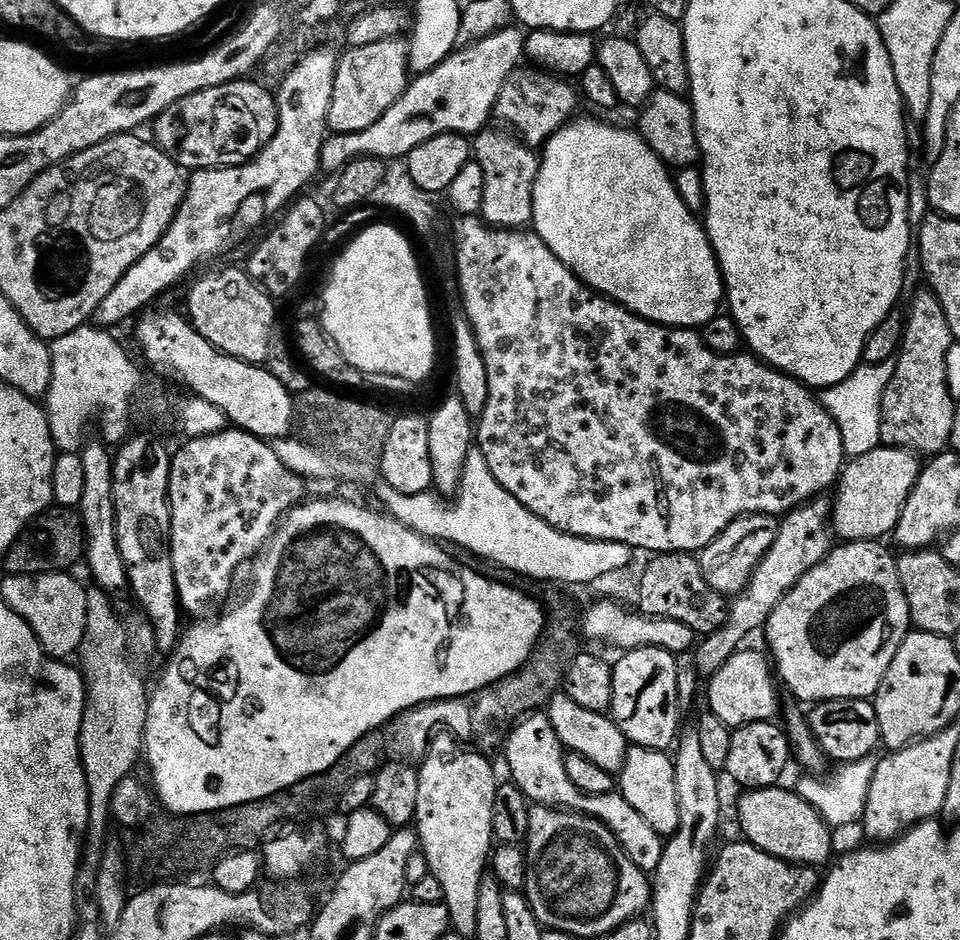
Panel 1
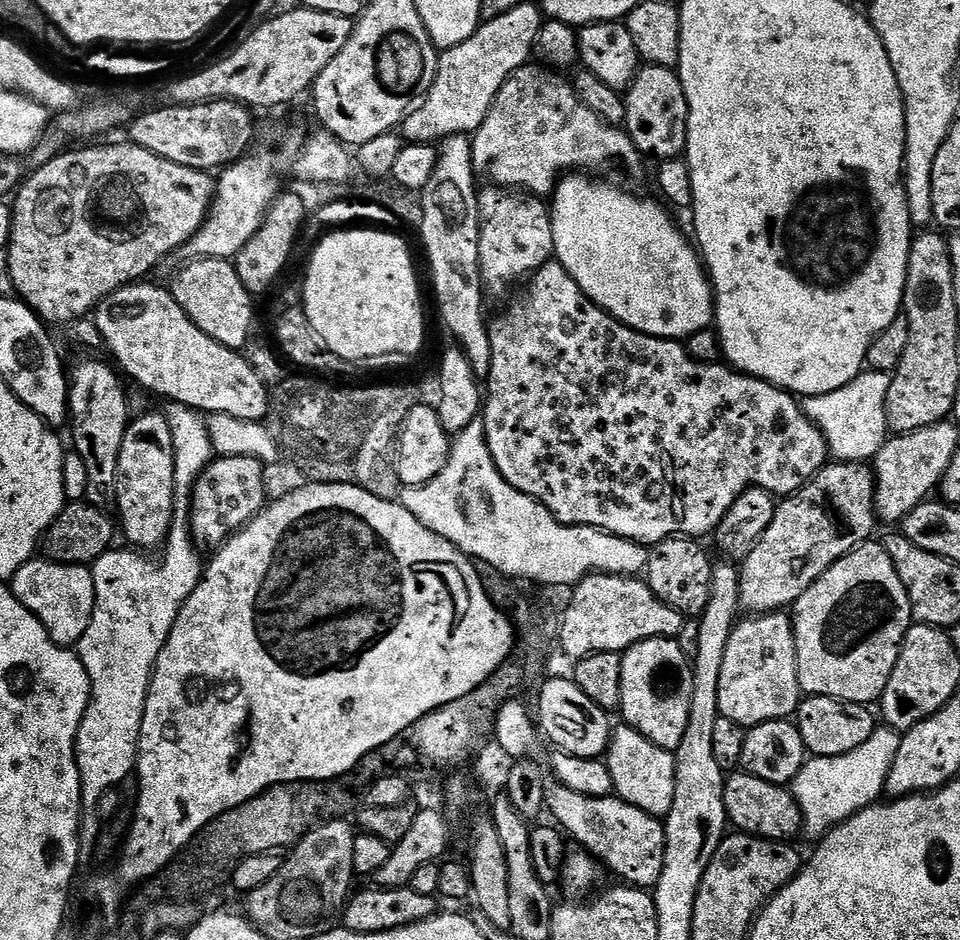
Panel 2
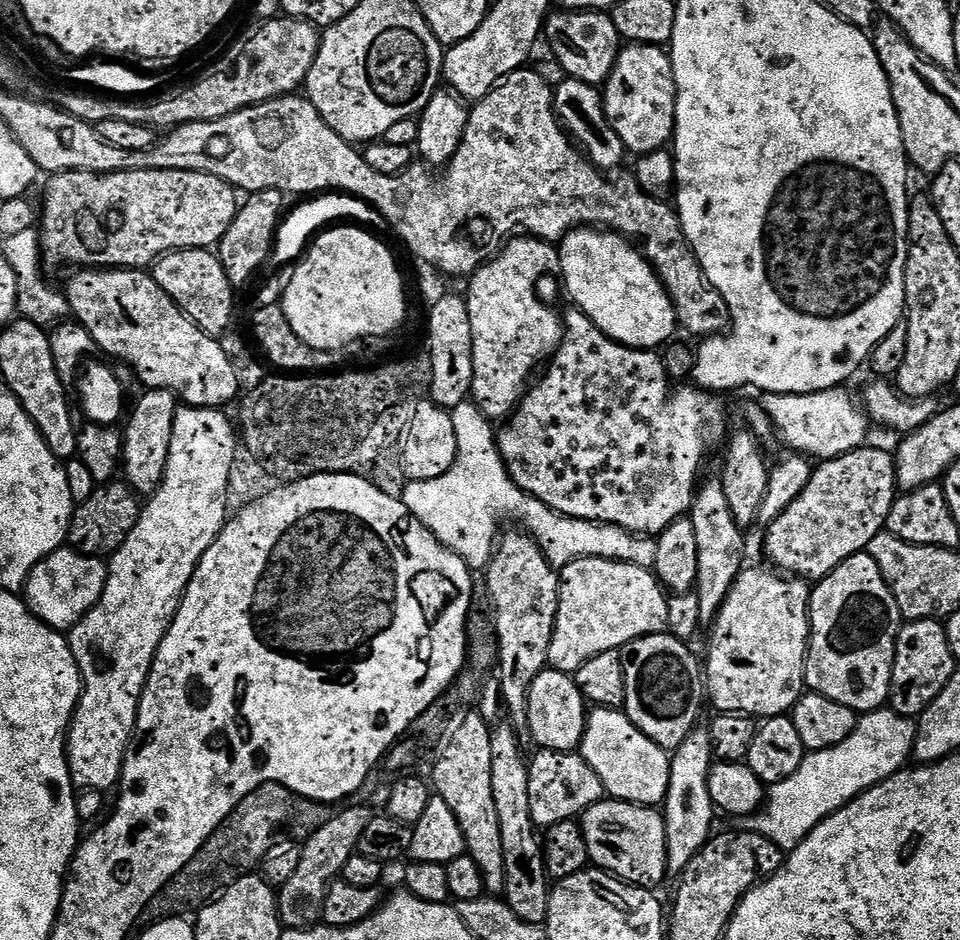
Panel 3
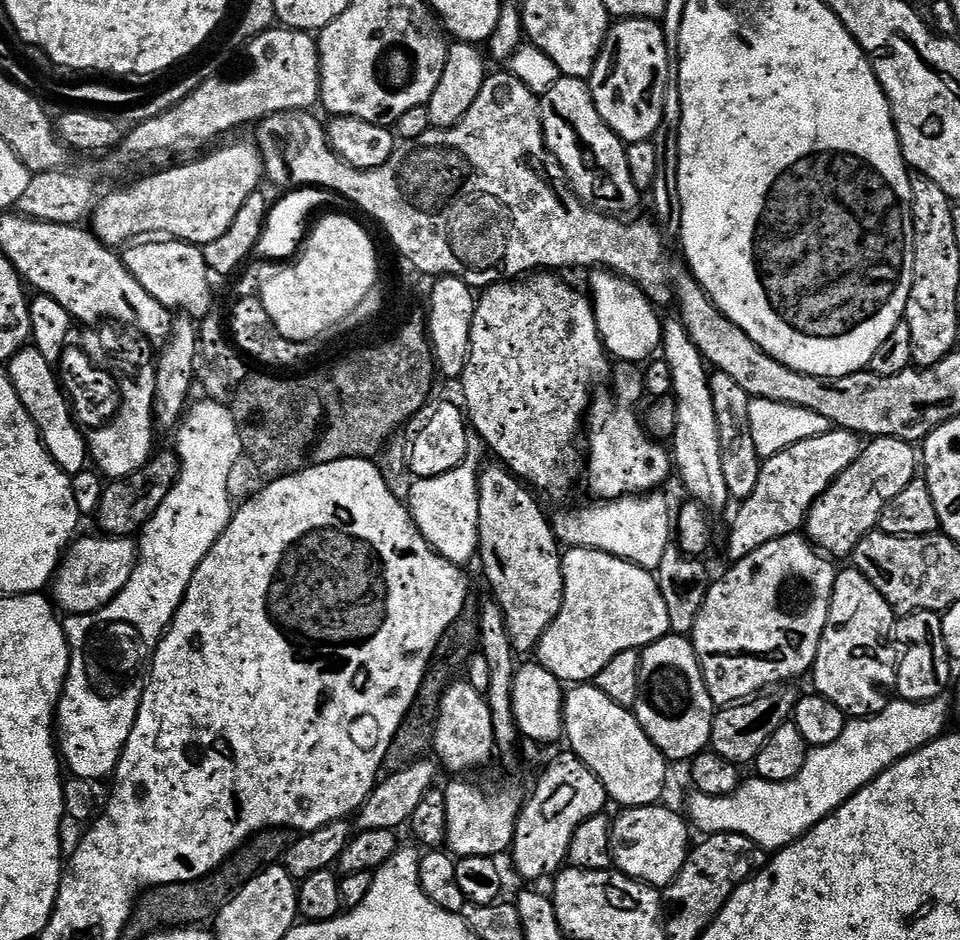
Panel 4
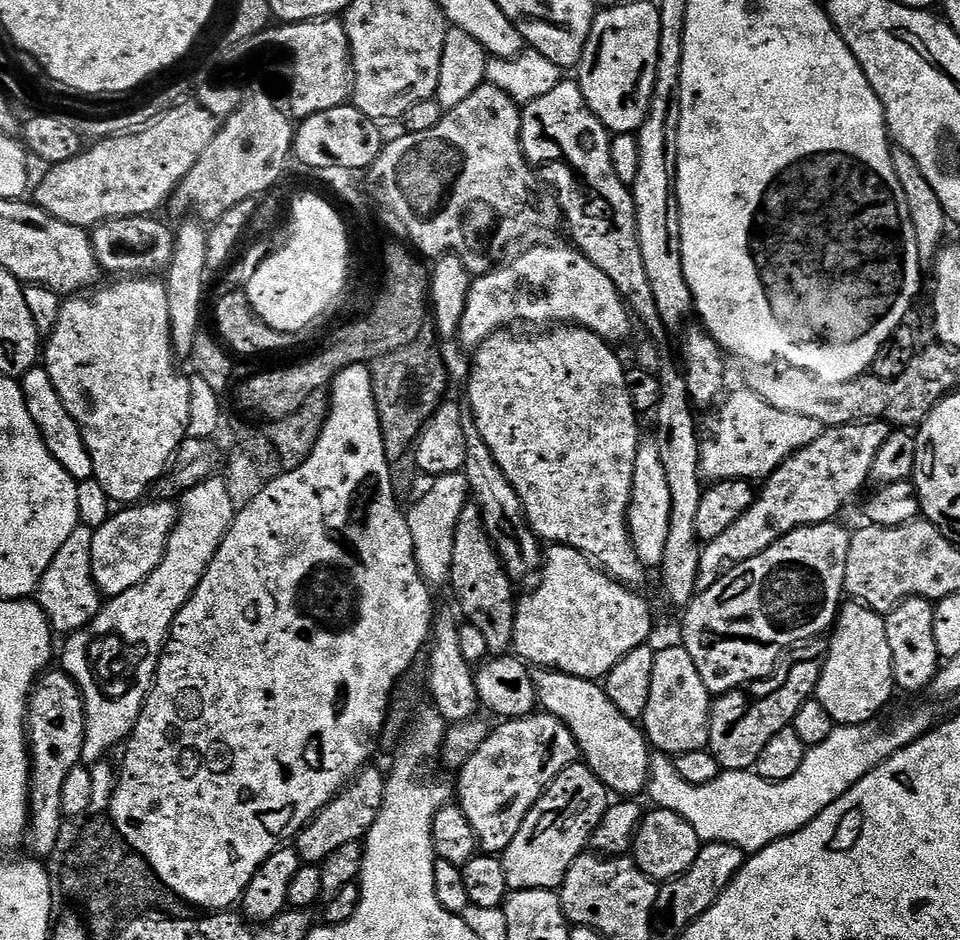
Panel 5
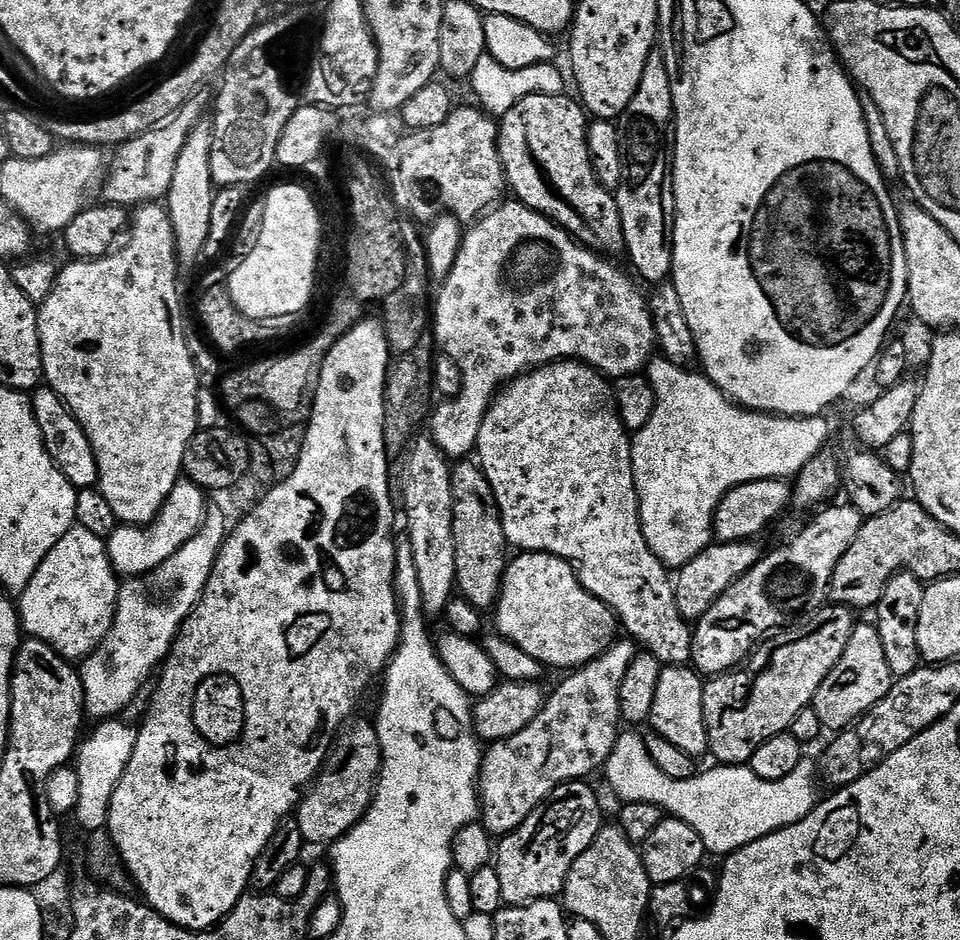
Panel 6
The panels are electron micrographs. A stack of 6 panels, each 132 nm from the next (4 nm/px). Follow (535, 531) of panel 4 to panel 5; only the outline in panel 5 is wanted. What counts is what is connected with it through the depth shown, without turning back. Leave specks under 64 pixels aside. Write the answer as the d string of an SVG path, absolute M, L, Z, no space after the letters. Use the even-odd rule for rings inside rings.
M461 411L460 417L462 434L466 437L466 462L462 471L468 480L471 499L480 505L480 513L484 515L484 525L488 527L488 535L492 538L496 553L513 581L520 582L532 575L535 577L542 564L542 544L528 524L522 498L518 498L518 490L510 486L510 478L502 474L502 466L494 462L490 446L486 446L486 442L478 434L478 426L472 411Z

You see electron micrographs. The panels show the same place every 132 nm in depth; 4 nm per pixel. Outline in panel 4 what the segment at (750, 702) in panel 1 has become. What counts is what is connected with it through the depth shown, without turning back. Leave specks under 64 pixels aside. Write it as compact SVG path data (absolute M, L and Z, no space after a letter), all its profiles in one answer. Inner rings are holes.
M793 534L778 538L774 542L766 542L766 546L754 550L754 554L735 561L731 565L732 569L717 584L715 581L709 587L706 598L698 610L698 618L694 622L694 630L690 634L690 639L696 651L696 657L702 670L702 678L706 682L706 690L710 694L713 705L731 706L738 704L755 696L757 692L772 688L775 684L795 681L797 679L795 676L800 676L803 672L804 675L811 673L812 664L818 654L818 646L822 642L822 634L826 630L826 618L830 614L832 591L834 590L834 582L838 571L837 565L834 566L831 563L835 564L821 549L809 541L807 535Z

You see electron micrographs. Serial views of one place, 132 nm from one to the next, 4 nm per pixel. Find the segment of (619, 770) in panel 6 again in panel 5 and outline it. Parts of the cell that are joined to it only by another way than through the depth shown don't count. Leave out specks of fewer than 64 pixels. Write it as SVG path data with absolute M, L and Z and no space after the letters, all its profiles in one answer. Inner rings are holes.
M916 708L909 716L890 721L888 728L859 724L833 727L824 742L805 751L798 774L777 784L763 780L755 771L745 770L721 771L720 776L714 778L714 782L706 782L706 786L690 786L690 782L682 782L671 755L653 751L648 762L646 796L653 800L656 808L670 810L690 822L701 842L733 844L746 854L759 852L775 840L805 828L826 806L842 798L846 790L853 788L882 761L931 732L937 723L934 709Z

